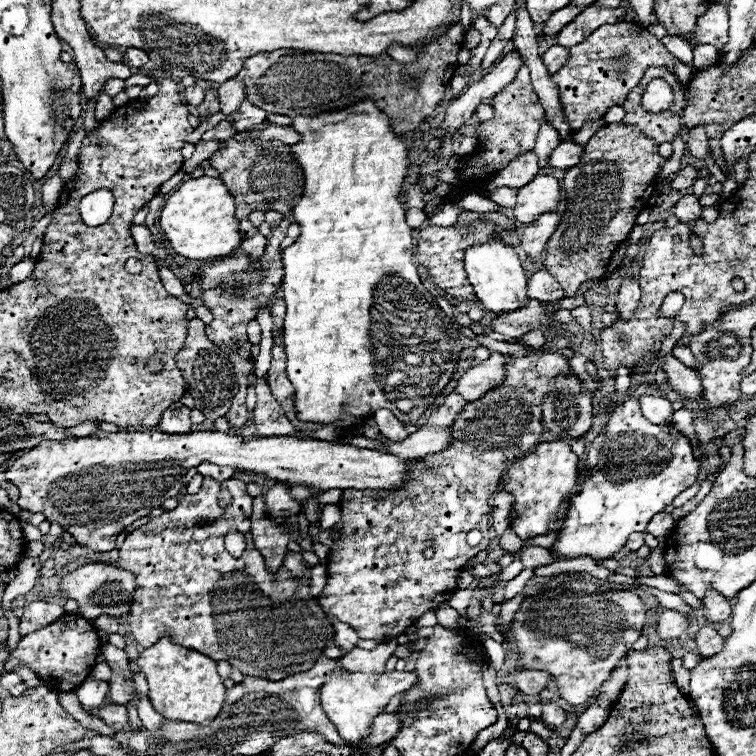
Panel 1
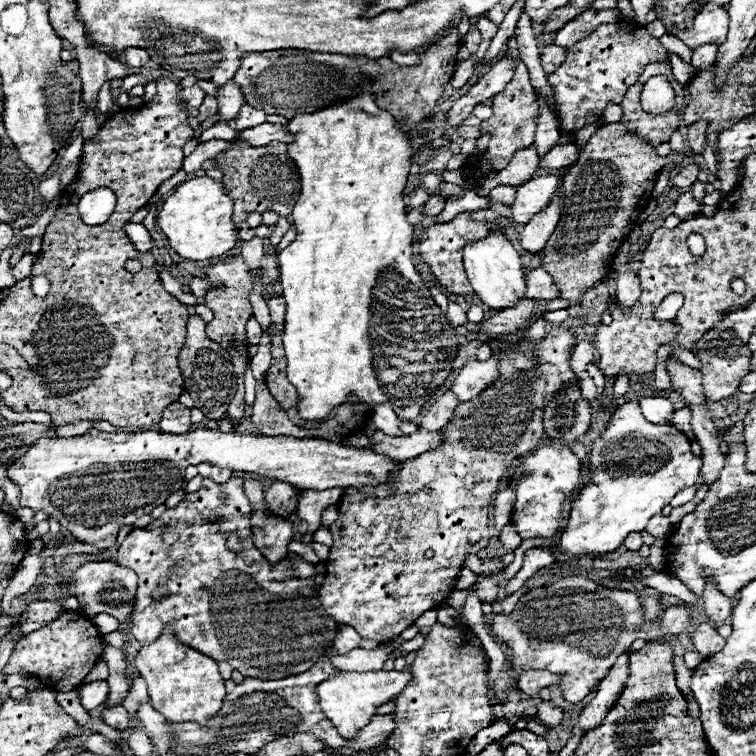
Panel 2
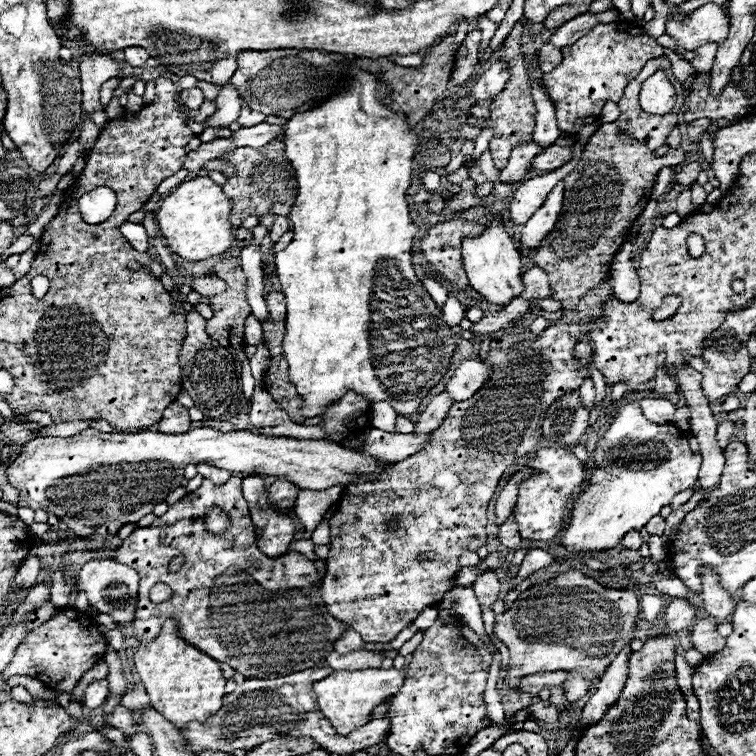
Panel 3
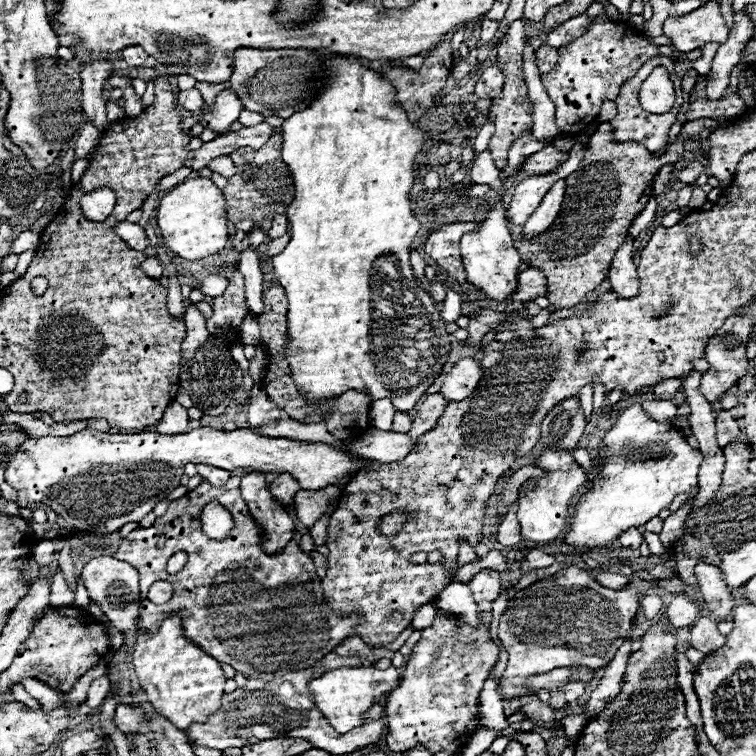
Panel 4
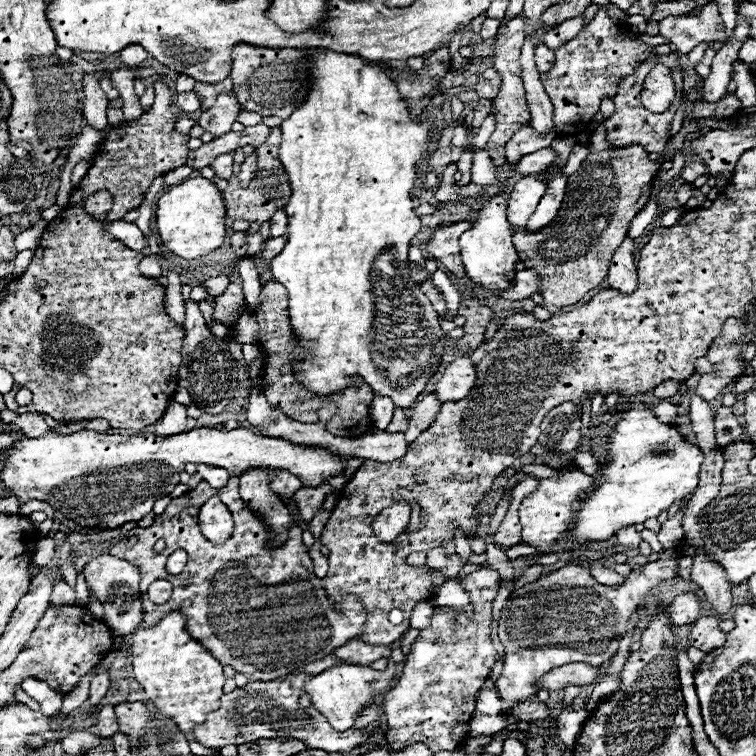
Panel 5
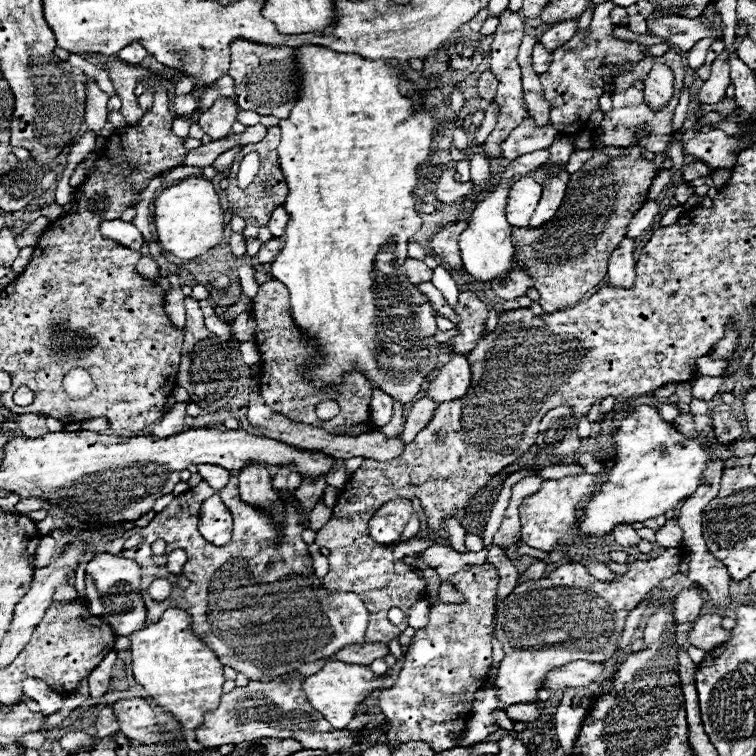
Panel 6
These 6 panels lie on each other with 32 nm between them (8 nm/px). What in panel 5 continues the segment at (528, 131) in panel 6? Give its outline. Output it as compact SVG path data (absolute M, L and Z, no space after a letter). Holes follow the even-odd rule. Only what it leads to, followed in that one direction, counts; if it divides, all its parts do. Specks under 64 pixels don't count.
M524 126L522 130L518 130L518 132L512 136L512 140L510 140L508 146L506 146L508 166L514 166L516 162L520 162L522 156L532 154L532 152L542 150L542 148L548 148L550 144L552 144L552 134L536 136L536 132L534 132L532 126Z

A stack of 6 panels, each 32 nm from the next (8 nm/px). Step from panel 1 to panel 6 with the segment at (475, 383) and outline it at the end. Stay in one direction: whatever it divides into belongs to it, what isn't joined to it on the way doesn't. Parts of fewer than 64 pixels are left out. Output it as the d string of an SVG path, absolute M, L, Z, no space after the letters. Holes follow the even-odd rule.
M454 356L444 368L422 386L424 396L430 396L434 402L442 404L448 400L462 398L472 384L472 370L466 356Z

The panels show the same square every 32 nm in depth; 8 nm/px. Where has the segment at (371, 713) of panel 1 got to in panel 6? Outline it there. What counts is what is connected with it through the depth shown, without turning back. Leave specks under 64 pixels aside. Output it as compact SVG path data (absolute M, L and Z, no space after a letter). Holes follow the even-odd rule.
M330 662L326 664L318 674L308 676L302 684L304 694L308 696L310 704L336 728L336 730L346 730L350 720L354 718L354 712L358 706L374 692L374 690L384 690L384 680L392 674L392 668L386 674L374 674L368 666L360 664L346 664L346 662Z

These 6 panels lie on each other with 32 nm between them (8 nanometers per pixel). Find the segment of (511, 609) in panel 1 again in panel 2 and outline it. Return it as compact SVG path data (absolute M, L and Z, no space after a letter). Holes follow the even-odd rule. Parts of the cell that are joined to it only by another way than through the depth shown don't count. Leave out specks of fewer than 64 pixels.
M526 582L524 584L524 588L520 590L520 592L515 592L512 596L506 597L504 600L501 601L504 615L509 615L515 608L517 603L520 601L520 597L530 588L530 582Z

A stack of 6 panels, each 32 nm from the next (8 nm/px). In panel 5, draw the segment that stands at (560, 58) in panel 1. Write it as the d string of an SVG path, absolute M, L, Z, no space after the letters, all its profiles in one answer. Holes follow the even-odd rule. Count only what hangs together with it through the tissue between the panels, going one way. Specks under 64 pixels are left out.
M540 44L540 46L536 46L534 58L536 58L536 68L538 68L538 72L544 74L544 72L548 72L548 68L552 68L552 64L554 64L554 60L556 60L556 54L554 54L552 48Z

